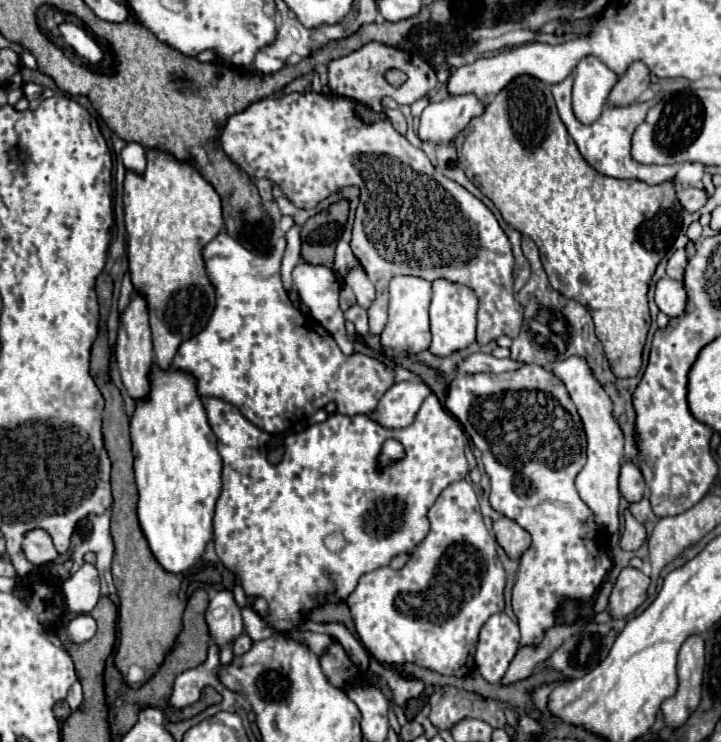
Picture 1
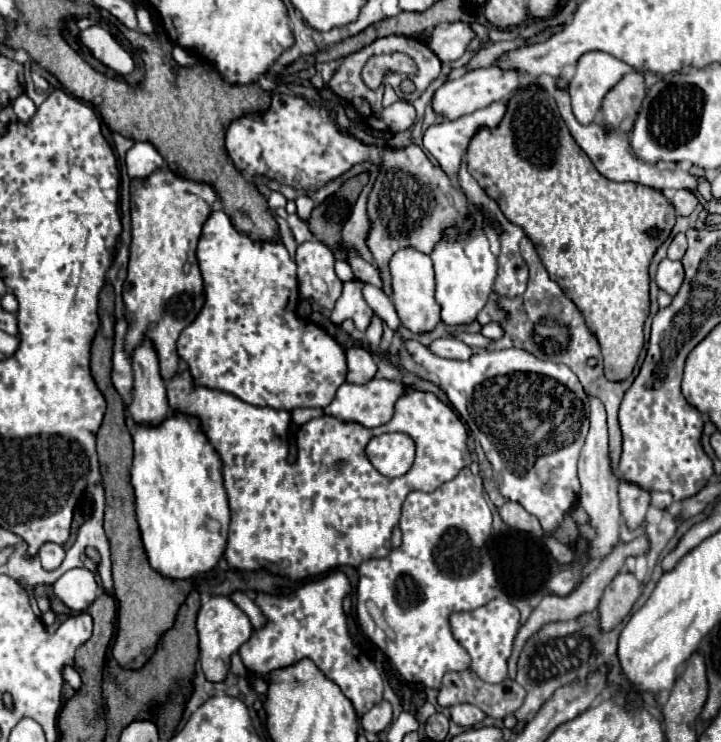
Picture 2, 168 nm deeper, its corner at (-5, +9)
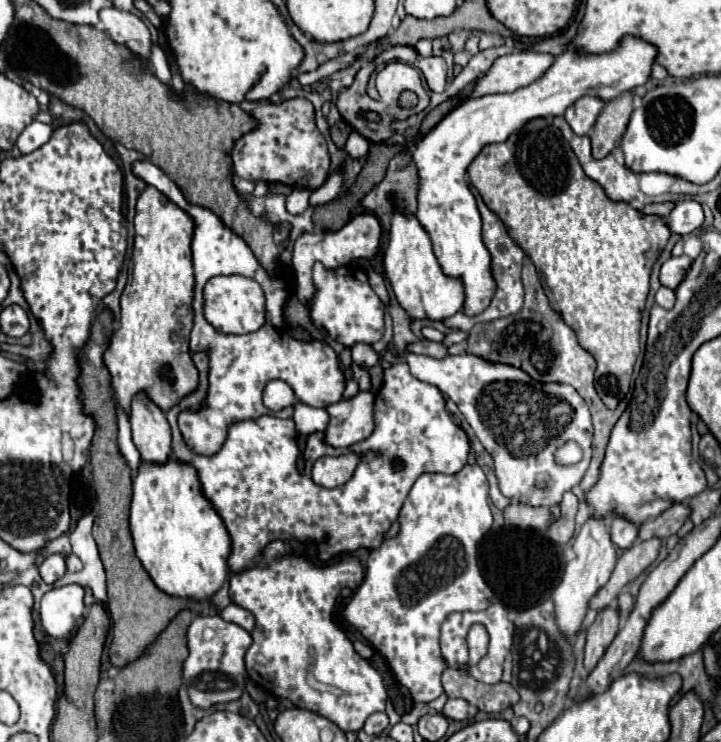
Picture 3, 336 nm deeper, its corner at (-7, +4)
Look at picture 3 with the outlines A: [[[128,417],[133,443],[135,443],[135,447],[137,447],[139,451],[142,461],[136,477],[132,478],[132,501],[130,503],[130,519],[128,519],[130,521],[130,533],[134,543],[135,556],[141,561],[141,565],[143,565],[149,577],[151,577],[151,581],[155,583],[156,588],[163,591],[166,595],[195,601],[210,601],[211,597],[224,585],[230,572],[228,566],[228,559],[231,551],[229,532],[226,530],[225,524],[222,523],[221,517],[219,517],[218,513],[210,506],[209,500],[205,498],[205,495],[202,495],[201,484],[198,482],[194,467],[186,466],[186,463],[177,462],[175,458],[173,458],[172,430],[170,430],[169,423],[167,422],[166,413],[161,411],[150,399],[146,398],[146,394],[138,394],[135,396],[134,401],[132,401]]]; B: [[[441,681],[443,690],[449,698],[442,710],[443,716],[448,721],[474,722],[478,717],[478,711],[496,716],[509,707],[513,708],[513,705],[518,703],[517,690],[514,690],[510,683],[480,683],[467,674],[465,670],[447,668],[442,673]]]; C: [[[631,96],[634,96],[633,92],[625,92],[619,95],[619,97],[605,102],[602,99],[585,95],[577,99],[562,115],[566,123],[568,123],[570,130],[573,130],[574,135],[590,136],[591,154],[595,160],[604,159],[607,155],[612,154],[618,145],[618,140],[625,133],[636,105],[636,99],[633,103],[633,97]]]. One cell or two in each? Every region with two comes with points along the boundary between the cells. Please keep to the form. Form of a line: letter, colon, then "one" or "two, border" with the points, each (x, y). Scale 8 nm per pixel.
A: two, border (172, 458), (160, 465), (142, 462)
B: two, border (449, 698), (464, 698), (479, 710)
C: two, border (605, 102), (598, 112), (589, 134)

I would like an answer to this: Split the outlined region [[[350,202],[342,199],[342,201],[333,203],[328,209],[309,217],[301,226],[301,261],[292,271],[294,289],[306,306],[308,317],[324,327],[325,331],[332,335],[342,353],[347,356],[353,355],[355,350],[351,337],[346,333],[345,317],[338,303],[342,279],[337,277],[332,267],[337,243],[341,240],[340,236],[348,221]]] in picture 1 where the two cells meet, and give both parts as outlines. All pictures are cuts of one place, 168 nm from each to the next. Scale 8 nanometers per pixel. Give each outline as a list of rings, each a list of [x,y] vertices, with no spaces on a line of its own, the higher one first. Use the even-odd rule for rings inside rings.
[[[350,202],[333,203],[301,226],[301,260],[332,268],[337,243],[348,221]]]
[[[301,260],[292,271],[292,280],[294,289],[308,310],[308,317],[315,320],[317,324],[320,324],[324,327],[325,331],[328,331],[332,335],[332,338],[336,341],[336,344],[344,355],[353,355],[355,353],[353,341],[346,333],[347,329],[344,326],[345,317],[338,303],[338,294],[341,290],[342,279],[337,277],[332,268]]]

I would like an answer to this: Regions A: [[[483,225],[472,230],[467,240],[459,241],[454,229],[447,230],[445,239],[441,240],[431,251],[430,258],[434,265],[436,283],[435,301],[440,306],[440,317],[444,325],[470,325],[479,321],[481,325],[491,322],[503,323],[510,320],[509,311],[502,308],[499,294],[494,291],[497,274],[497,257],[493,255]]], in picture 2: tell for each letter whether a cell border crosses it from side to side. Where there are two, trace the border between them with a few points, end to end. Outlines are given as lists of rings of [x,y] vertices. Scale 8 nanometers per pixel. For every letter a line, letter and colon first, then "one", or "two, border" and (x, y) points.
A: two, border (493, 291), (489, 294), (485, 306), (477, 315), (476, 320)

